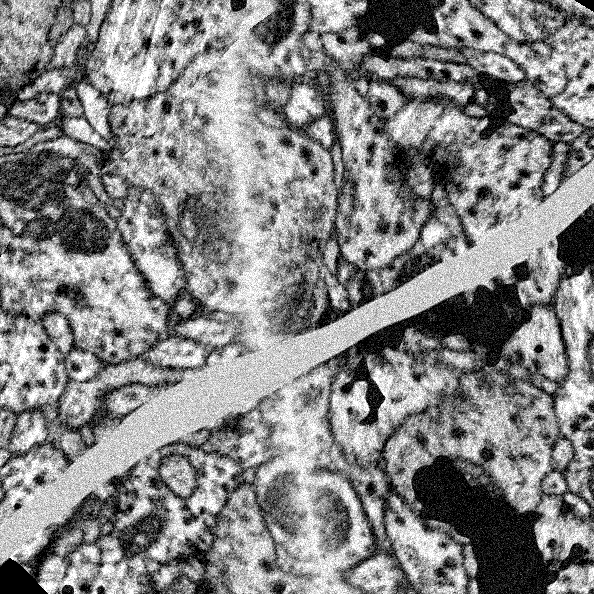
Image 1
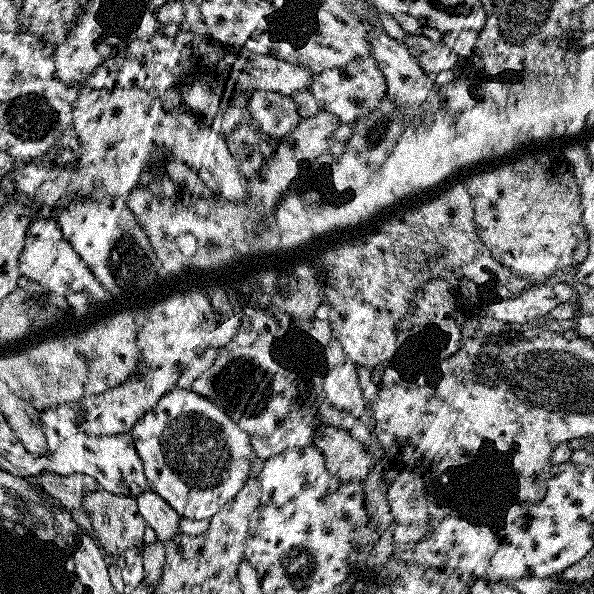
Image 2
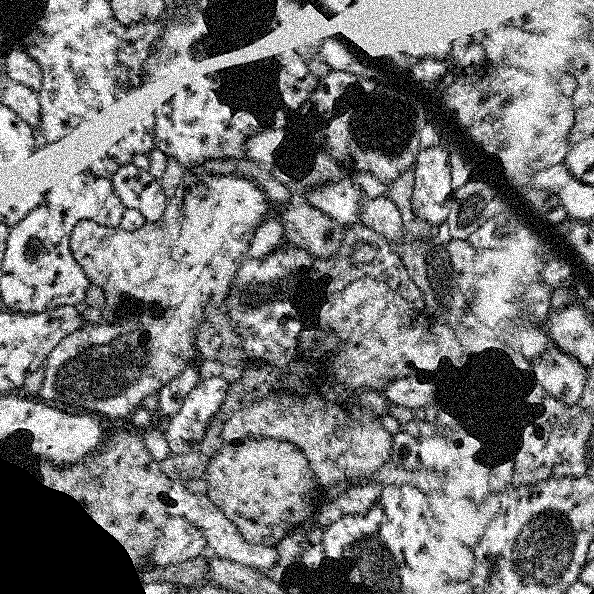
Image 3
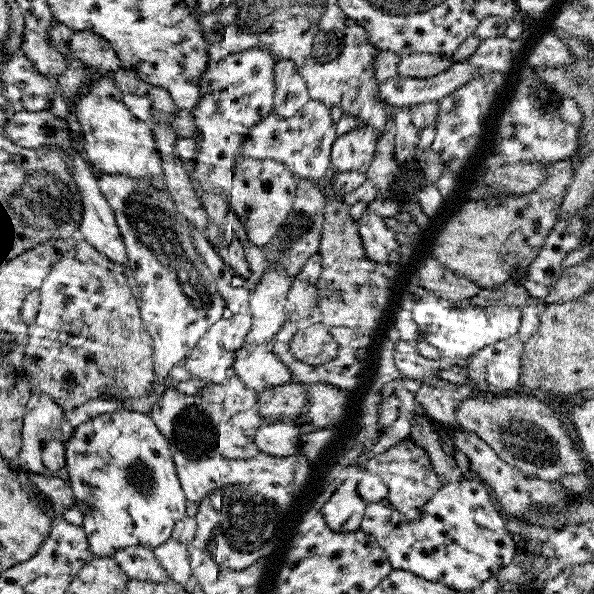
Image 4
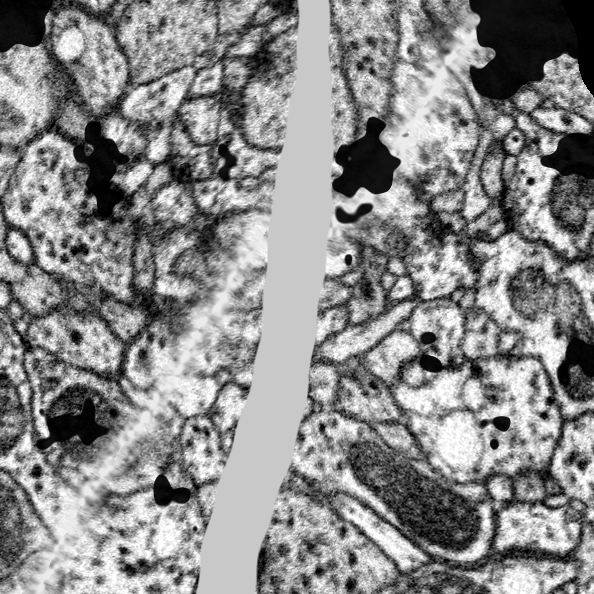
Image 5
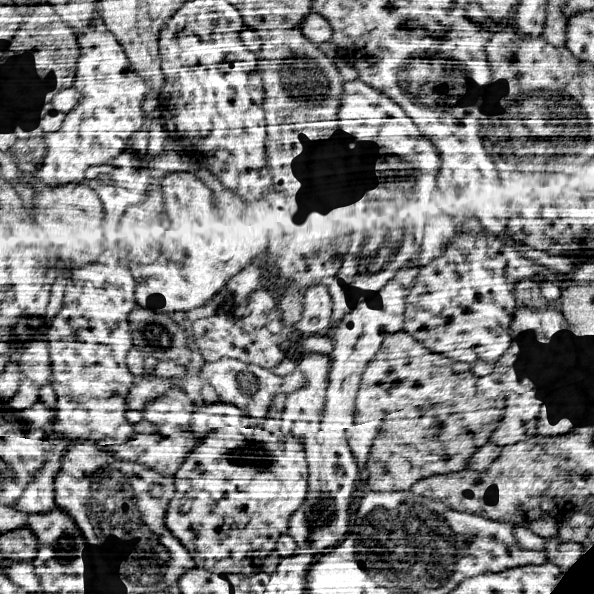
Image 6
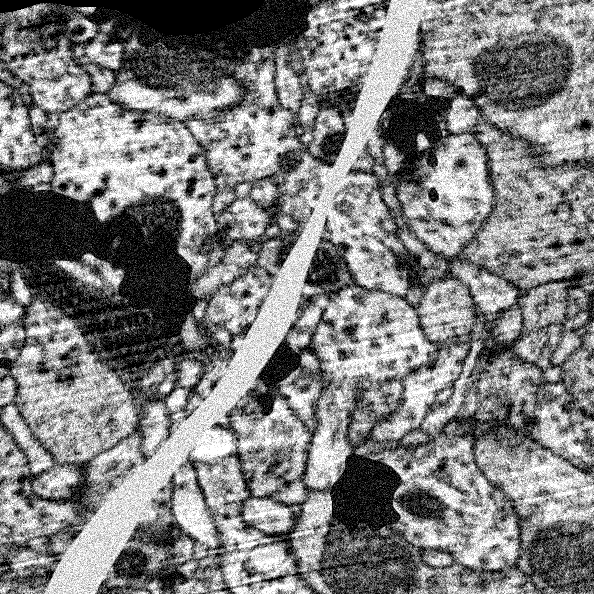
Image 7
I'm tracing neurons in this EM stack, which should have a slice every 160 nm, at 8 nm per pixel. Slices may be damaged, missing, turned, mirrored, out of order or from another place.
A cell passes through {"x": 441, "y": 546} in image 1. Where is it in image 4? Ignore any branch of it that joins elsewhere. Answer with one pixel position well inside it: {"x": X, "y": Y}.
{"x": 178, "y": 300}

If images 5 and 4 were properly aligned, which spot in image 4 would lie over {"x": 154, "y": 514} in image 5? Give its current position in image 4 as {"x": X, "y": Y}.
{"x": 150, "y": 461}

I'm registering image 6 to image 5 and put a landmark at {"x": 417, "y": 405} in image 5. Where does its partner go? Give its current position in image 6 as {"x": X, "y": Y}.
{"x": 261, "y": 446}

